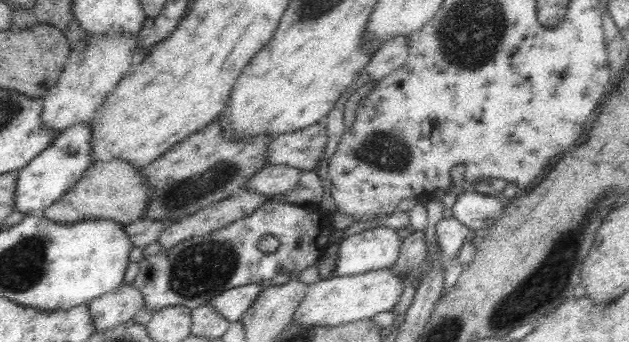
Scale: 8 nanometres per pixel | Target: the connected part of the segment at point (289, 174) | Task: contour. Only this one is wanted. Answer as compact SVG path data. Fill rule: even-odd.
M267 165L253 174L241 190L253 191L267 198L277 194L286 194L291 188L297 186L299 182L299 172L301 170L287 165Z

